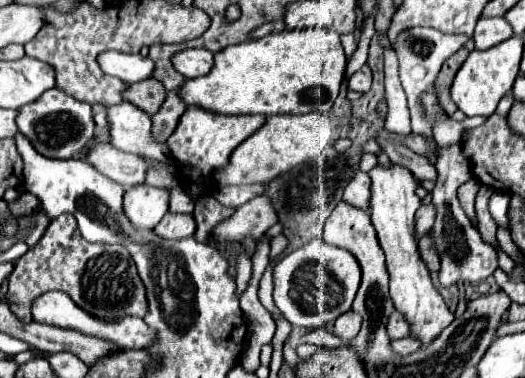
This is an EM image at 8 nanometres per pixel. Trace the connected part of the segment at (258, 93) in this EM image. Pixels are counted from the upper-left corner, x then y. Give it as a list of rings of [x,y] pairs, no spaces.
[[[306,28],[306,30],[282,30],[268,34],[260,40],[248,40],[244,44],[228,46],[214,56],[214,68],[200,78],[186,80],[180,86],[180,94],[188,106],[200,106],[218,114],[328,114],[346,70],[346,54],[340,44],[340,34],[332,28]]]

